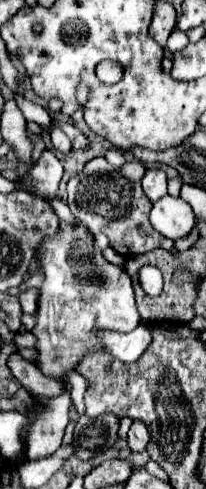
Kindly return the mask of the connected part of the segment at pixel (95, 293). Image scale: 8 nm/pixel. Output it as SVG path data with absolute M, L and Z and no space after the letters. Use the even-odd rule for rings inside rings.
M74 227L74 235L56 235L44 239L38 247L46 279L40 287L36 327L32 333L38 337L38 365L48 377L66 379L66 371L72 369L84 353L96 351L96 329L132 331L142 321L134 303L130 277L122 267L108 263L102 253L94 253L92 241L88 231ZM78 341L88 341L88 349L76 349Z

